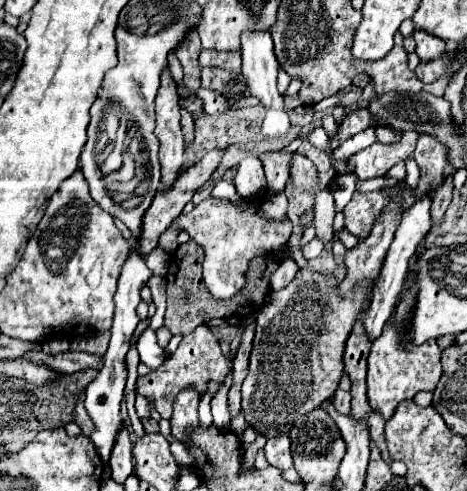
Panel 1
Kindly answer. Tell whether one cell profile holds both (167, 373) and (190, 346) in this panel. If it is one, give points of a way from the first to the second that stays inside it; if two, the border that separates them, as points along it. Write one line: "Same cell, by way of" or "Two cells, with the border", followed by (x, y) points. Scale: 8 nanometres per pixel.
Same cell, by way of (169, 374), (184, 351)

